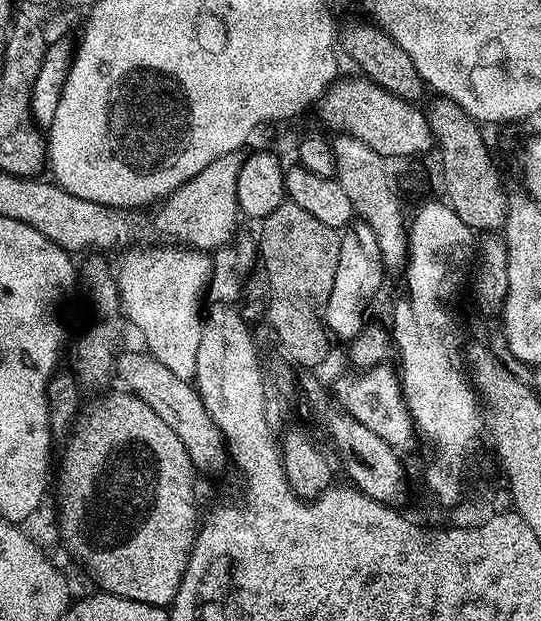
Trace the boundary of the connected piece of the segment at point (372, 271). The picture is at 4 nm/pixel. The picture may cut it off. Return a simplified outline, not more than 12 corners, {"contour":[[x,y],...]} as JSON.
{"contour":[[360,221],[340,232],[325,328],[348,341],[365,328],[387,268]]}

